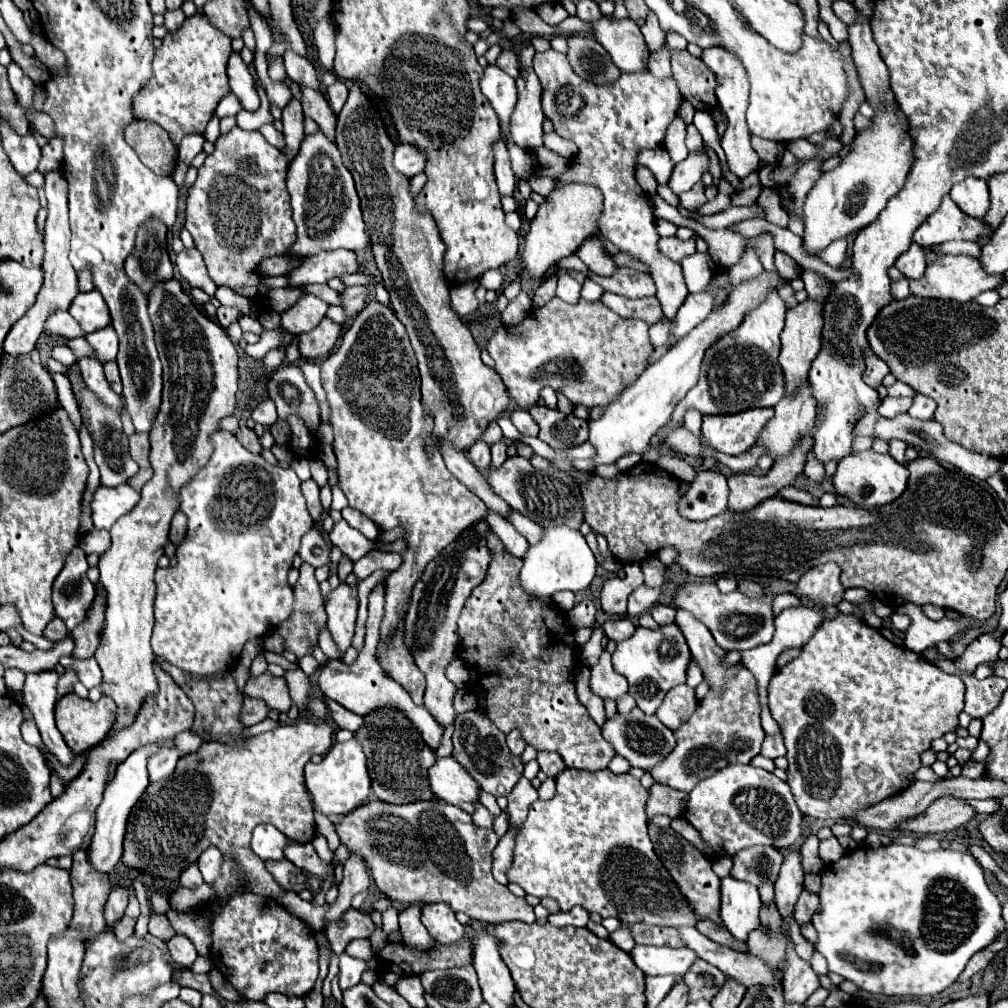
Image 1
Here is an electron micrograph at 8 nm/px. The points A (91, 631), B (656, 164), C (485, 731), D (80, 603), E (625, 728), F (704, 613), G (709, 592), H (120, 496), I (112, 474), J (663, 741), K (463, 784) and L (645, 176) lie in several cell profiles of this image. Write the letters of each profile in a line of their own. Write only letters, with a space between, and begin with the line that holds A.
A
B
C
D
E J
F G
H
I
K
L

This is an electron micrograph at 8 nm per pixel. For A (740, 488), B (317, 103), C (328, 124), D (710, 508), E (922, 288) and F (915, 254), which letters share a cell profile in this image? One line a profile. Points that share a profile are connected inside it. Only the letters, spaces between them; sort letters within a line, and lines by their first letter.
A
B C
D
E
F

